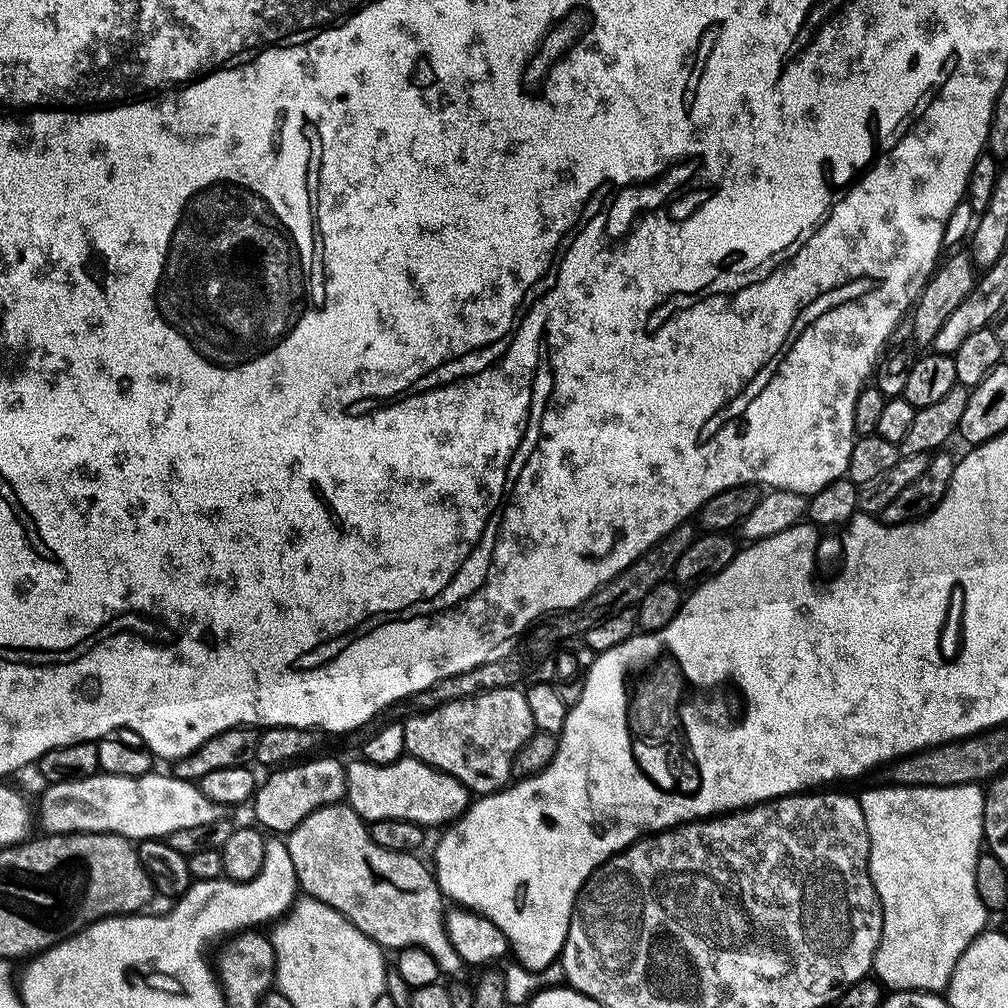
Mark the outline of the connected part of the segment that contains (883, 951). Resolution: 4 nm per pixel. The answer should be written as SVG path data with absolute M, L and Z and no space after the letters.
M979 784L953 788L872 788L859 797L870 830L870 874L884 911L882 942L874 976L895 992L943 993L959 959L989 927L990 911L979 897L975 871L984 843L985 789Z

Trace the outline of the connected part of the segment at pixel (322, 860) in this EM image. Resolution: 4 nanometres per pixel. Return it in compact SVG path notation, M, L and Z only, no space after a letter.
M347 803L326 806L306 822L302 822L294 831L287 833L286 843L290 850L290 858L294 861L294 870L300 883L300 892L305 897L322 902L338 914L342 914L366 938L379 944L385 950L403 950L405 948L421 948L434 958L445 977L456 976L466 968L464 960L454 950L454 942L450 942L448 931L444 925L446 919L446 897L440 891L433 869L428 868L416 854L390 854L390 850L382 850L382 846L374 843L368 833L369 825Z

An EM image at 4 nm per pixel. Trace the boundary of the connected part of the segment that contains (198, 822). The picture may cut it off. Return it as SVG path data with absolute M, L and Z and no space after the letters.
M99 774L85 780L67 780L44 789L40 808L38 804L38 824L44 827L45 833L54 836L77 836L79 832L89 832L124 836L133 842L162 840L176 831L209 826L230 816L225 805L210 802L196 784L182 782L174 774L153 774L142 778Z

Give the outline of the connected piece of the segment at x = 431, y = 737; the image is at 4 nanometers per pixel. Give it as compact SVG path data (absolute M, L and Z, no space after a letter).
M520 688L484 692L481 696L450 702L432 712L413 715L404 724L404 729L409 757L420 760L438 772L453 776L477 797L492 796L496 792L503 792L513 783L512 767L515 756L530 742L532 736L537 734L534 714L530 714L527 691Z

